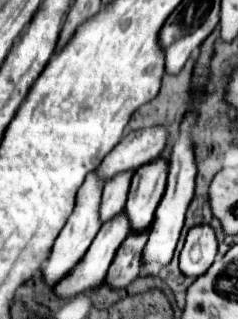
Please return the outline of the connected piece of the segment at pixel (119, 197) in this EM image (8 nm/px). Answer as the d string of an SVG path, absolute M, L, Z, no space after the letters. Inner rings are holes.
M135 170L119 172L105 184L103 202L101 202L101 220L103 222L107 222L107 218L113 218L113 214L117 214L125 208L125 200L127 200L127 192L129 192L133 174L135 174Z

